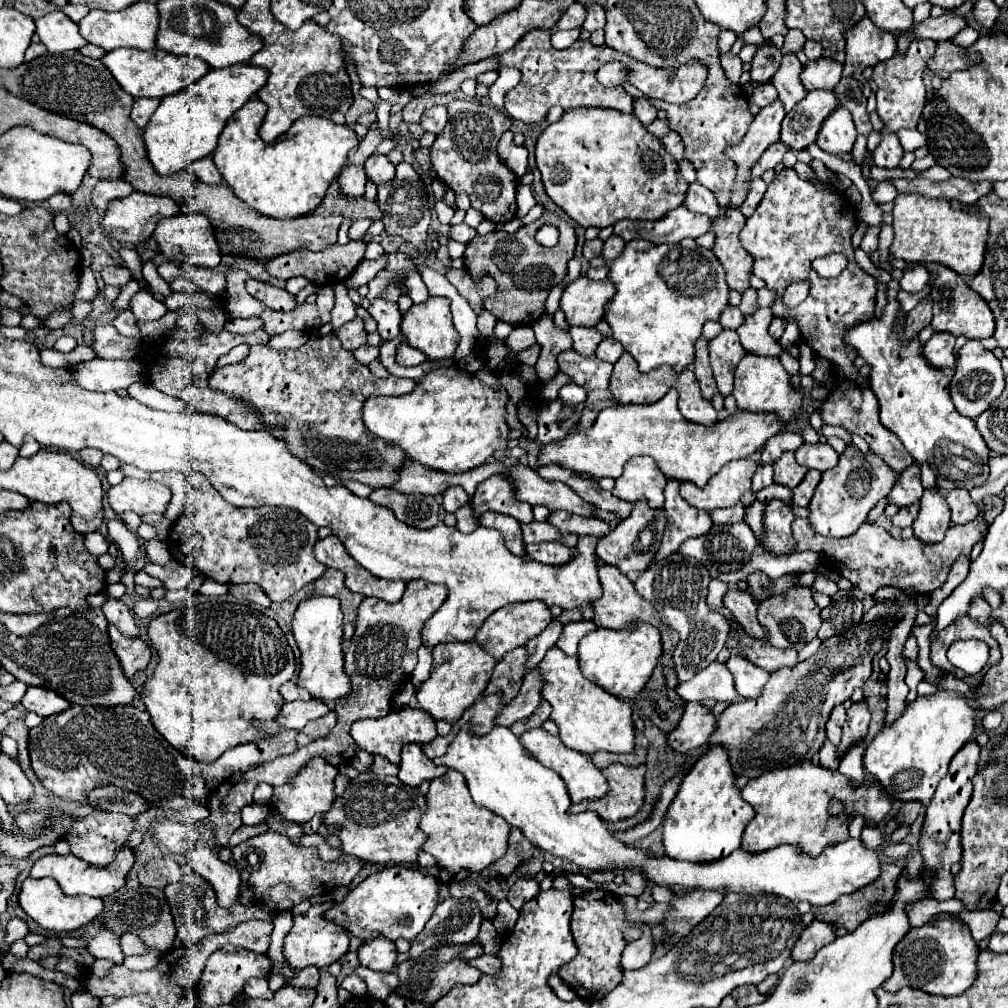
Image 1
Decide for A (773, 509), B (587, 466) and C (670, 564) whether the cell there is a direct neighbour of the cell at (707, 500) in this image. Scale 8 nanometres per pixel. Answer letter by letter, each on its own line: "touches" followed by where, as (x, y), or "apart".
A: apart
B: touches (713, 474)
C: apart

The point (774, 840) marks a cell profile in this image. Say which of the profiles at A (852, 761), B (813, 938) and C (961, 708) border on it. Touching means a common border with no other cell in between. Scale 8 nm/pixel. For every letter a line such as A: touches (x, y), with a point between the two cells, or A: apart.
A: touches (848, 781)
B: apart
C: touches (883, 791)

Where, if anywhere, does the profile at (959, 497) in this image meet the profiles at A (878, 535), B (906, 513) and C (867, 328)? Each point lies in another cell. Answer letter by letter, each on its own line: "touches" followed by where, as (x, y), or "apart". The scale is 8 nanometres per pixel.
A: touches (966, 523)
B: apart
C: touches (957, 488)

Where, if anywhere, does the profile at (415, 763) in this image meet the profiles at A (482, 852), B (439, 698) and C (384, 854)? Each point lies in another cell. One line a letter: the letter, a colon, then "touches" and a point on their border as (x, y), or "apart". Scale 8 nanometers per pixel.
A: touches (439, 776)
B: apart
C: touches (406, 784)

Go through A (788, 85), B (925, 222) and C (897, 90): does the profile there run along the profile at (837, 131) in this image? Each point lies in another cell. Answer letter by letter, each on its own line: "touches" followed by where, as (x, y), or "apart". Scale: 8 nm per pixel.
A: apart
B: apart
C: apart

